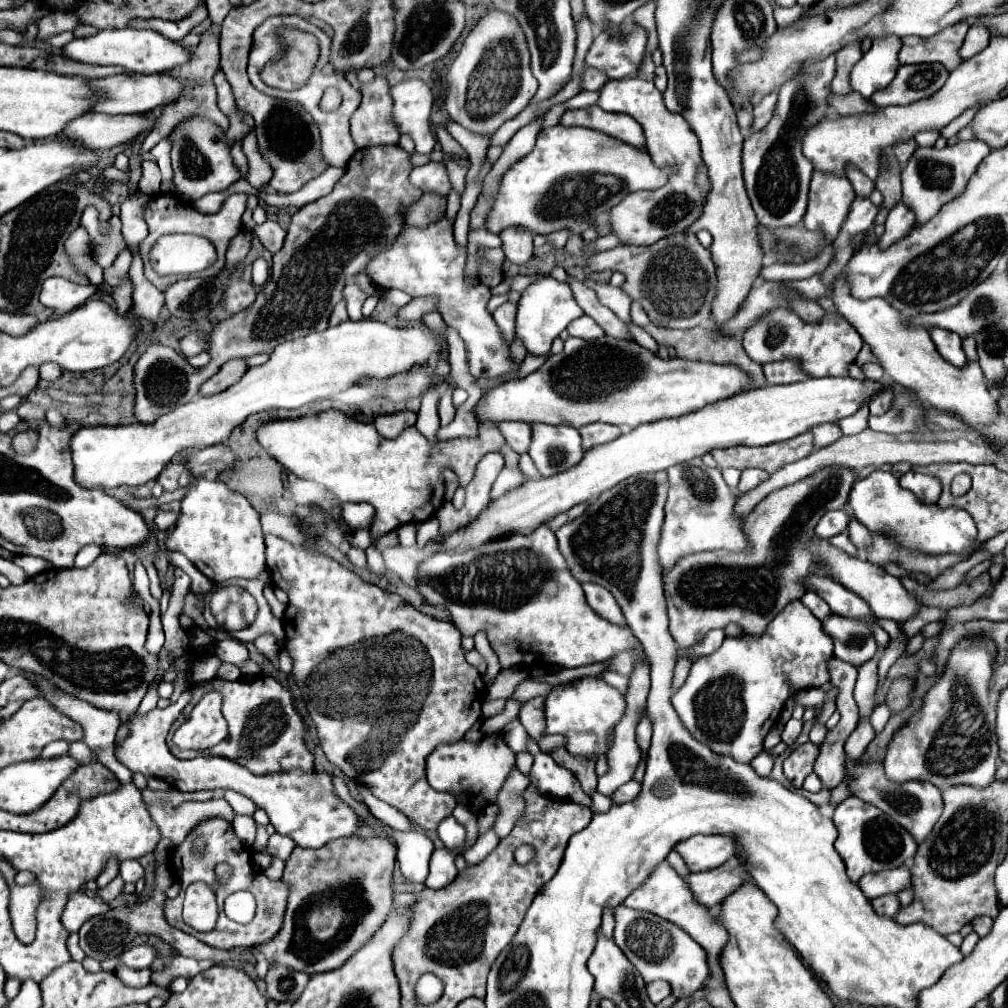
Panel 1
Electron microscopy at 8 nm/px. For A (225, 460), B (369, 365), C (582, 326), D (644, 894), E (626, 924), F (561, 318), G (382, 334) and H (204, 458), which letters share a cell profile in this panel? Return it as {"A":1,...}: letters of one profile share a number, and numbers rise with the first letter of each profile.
{"A":1,"B":2,"C":3,"D":4,"E":5,"F":6,"G":2,"H":1}

